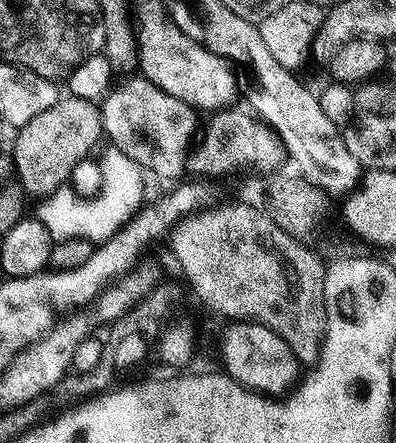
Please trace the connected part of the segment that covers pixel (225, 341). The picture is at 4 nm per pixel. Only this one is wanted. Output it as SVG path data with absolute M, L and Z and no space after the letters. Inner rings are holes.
M230 322L221 337L219 353L224 372L238 381L244 389L262 395L285 395L299 380L299 362L281 336L253 322Z

